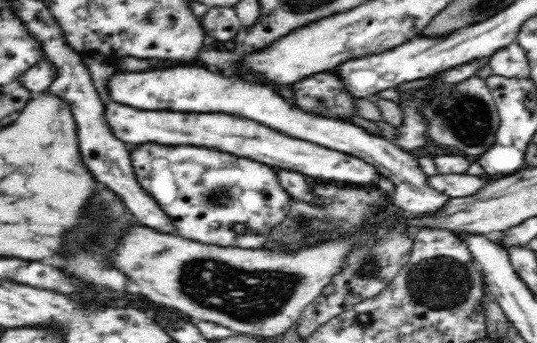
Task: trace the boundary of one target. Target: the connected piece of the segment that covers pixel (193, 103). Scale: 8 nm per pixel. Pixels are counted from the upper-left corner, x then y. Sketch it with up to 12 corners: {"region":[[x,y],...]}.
{"region":[[195,63],[116,70],[114,102],[240,115],[356,156],[395,185],[391,205],[440,212],[419,158],[270,84]]}

